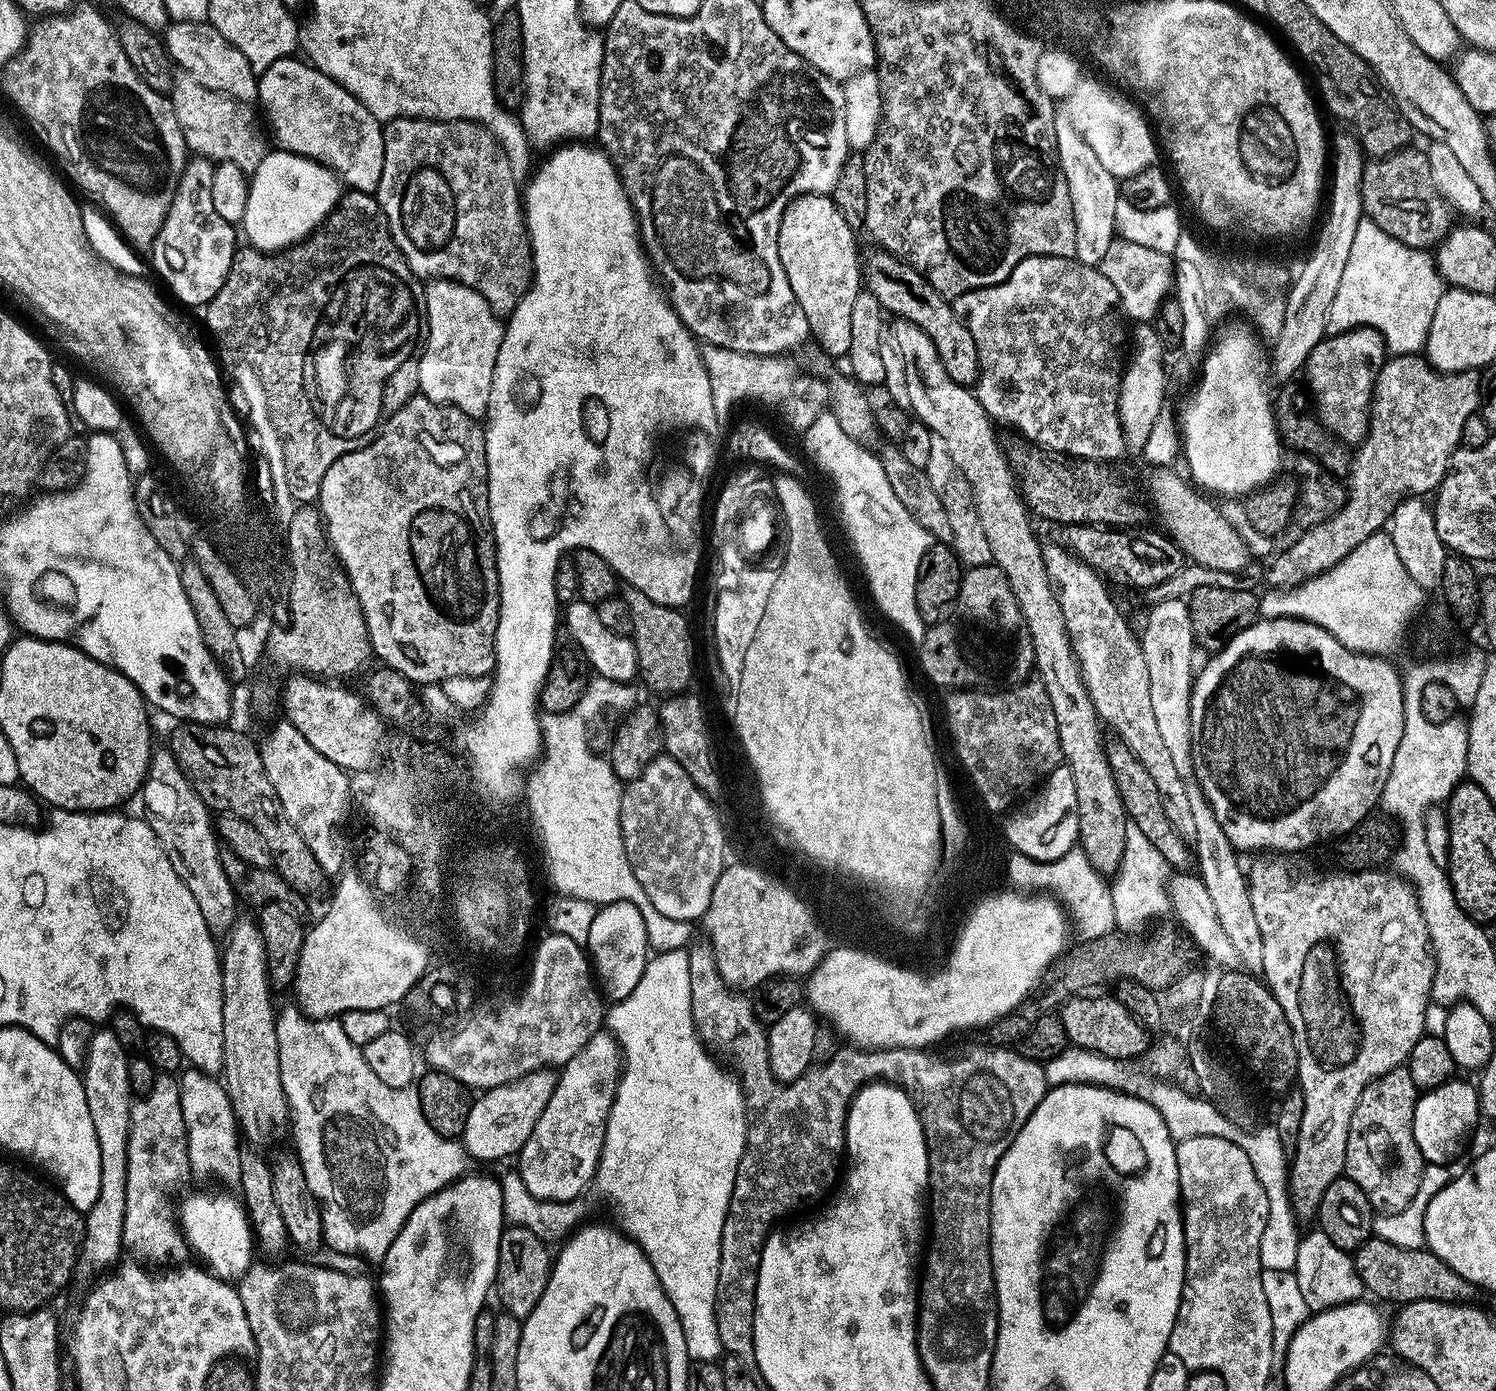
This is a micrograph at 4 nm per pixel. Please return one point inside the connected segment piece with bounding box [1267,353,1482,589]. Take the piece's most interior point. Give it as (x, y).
(1417, 418)

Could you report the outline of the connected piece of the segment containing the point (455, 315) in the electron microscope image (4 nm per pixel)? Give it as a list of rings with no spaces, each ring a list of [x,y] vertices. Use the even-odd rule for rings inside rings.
[[[433,280],[424,290],[426,313],[426,339],[424,352],[418,366],[419,391],[439,404],[453,404],[458,410],[477,418],[488,415],[490,406],[490,382],[494,378],[494,366],[498,362],[498,346],[504,337],[501,317],[472,288],[455,284],[453,280]]]

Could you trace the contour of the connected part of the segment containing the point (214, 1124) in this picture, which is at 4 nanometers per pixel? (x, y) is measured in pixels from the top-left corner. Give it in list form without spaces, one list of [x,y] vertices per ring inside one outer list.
[[[190,1066],[179,1075],[178,1087],[187,1128],[189,1171],[194,1176],[214,1176],[228,1184],[239,1183],[242,1140],[236,1115],[223,1085],[215,1077]]]

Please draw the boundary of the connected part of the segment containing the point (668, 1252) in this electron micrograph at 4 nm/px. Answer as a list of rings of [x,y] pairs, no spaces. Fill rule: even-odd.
[[[679,948],[655,953],[647,961],[641,981],[630,991],[630,996],[615,1001],[607,1009],[606,1028],[622,1049],[622,1071],[591,1187],[596,1188],[598,1199],[608,1203],[616,1219],[615,1227],[648,1255],[654,1274],[658,1274],[678,1314],[678,1322],[682,1322],[689,1357],[696,1362],[719,1361],[722,1349],[714,1318],[714,1298],[718,1290],[722,1226],[726,1222],[738,1162],[746,1146],[748,1119],[739,1079],[716,1065],[713,1053],[697,1034],[692,1021],[687,951]]]

